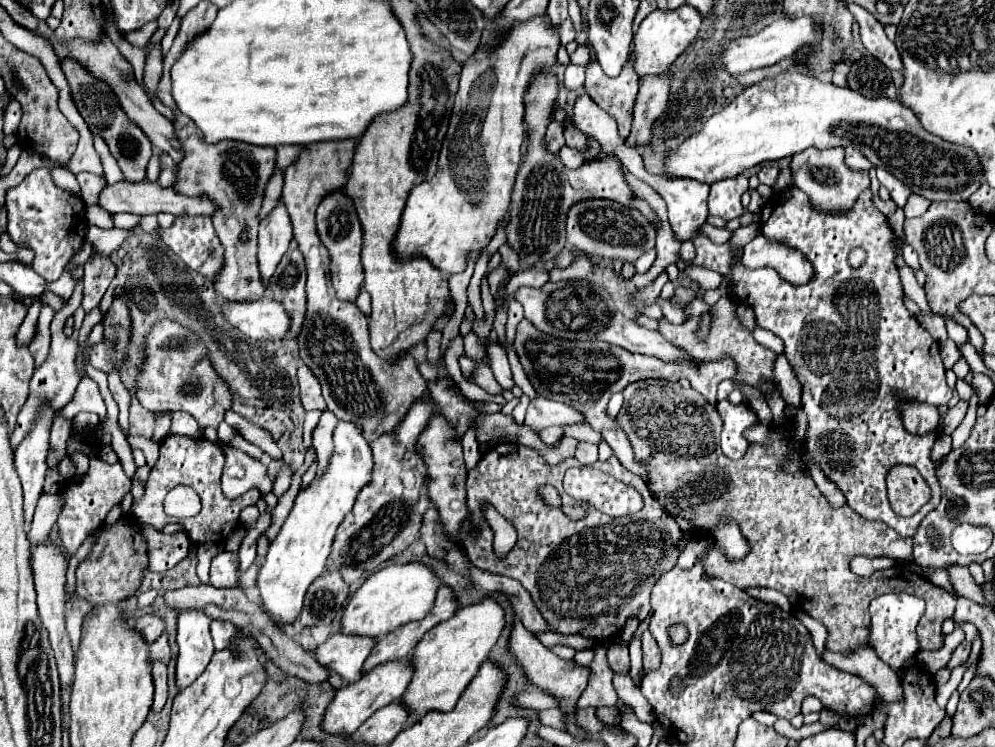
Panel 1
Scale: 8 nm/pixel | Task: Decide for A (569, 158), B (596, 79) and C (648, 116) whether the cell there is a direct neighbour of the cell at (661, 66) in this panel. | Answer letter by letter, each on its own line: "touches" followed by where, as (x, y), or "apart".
A: apart
B: touches (633, 70)
C: touches (652, 76)

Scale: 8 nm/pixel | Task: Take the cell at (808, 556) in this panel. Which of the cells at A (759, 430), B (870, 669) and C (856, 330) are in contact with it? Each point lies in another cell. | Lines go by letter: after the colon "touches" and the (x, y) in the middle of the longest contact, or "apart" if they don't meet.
A: touches (766, 441)
B: touches (845, 650)
C: touches (864, 517)

